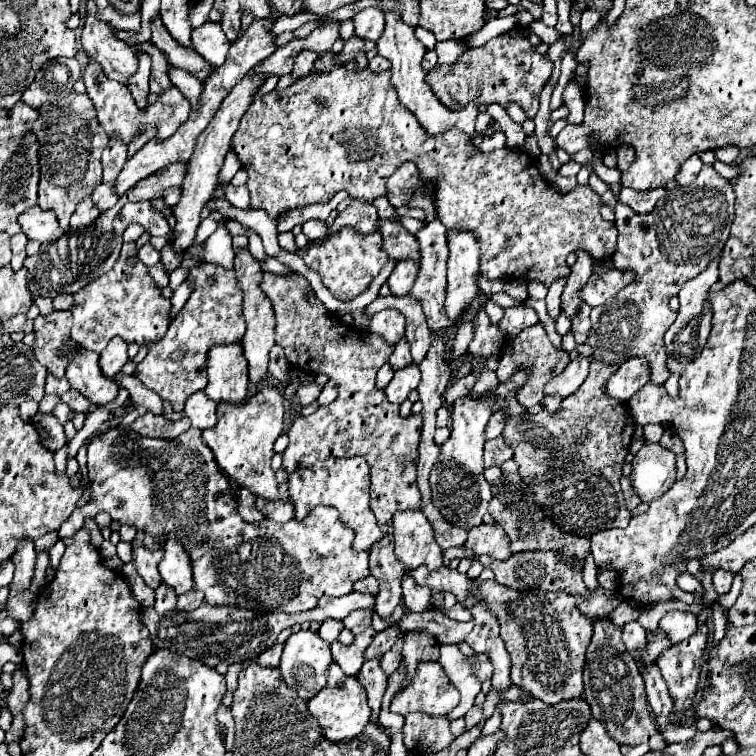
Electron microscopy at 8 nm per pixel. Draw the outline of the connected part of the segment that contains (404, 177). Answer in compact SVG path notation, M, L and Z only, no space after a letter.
M405 162L387 180L387 198L393 208L409 206L427 210L427 222L437 218L433 210L433 184L419 180L419 170L413 162Z

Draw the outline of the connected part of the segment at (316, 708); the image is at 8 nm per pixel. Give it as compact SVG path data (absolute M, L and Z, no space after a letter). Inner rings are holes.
M335 662L329 668L329 684L315 698L309 700L309 712L319 720L323 736L331 742L357 738L371 718L371 708L367 704L365 688L357 682L355 676L343 674L343 670Z

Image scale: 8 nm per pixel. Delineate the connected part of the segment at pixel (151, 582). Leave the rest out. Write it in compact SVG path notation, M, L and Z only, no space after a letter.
M145 546L133 548L133 560L135 560L133 566L139 572L139 576L145 580L145 584L151 588L157 588L161 584L161 574L157 570L161 554L163 550L147 550Z

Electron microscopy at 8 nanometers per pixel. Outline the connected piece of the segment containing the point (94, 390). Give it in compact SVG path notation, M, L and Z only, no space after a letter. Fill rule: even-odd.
M65 342L61 346L59 354L63 356L63 352L71 352L67 372L65 372L67 380L71 382L71 388L79 390L95 406L105 406L115 400L119 386L117 386L117 382L113 382L101 374L97 352L89 352L83 346L75 348L69 342Z

